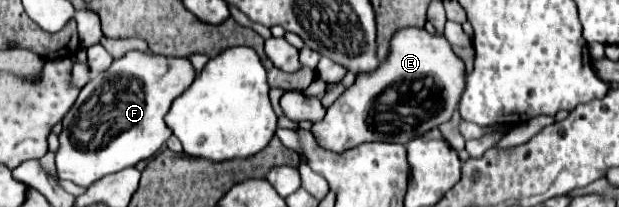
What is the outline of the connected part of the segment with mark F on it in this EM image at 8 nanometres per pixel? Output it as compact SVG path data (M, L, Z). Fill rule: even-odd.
M128 51L124 57L114 61L106 71L94 75L80 91L74 107L62 121L60 149L56 151L56 169L60 179L70 179L80 187L90 187L100 177L138 165L138 161L156 155L162 145L170 139L172 131L164 123L172 101L182 95L194 81L196 71L184 57L166 57L150 51Z

